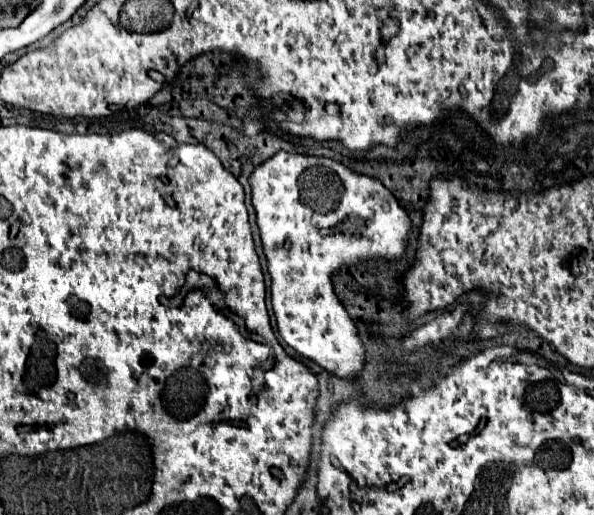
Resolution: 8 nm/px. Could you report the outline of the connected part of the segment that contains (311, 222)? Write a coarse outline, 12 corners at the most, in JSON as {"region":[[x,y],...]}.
{"region":[[279,151],[249,185],[279,335],[363,367],[329,273],[401,257],[381,181]]}

